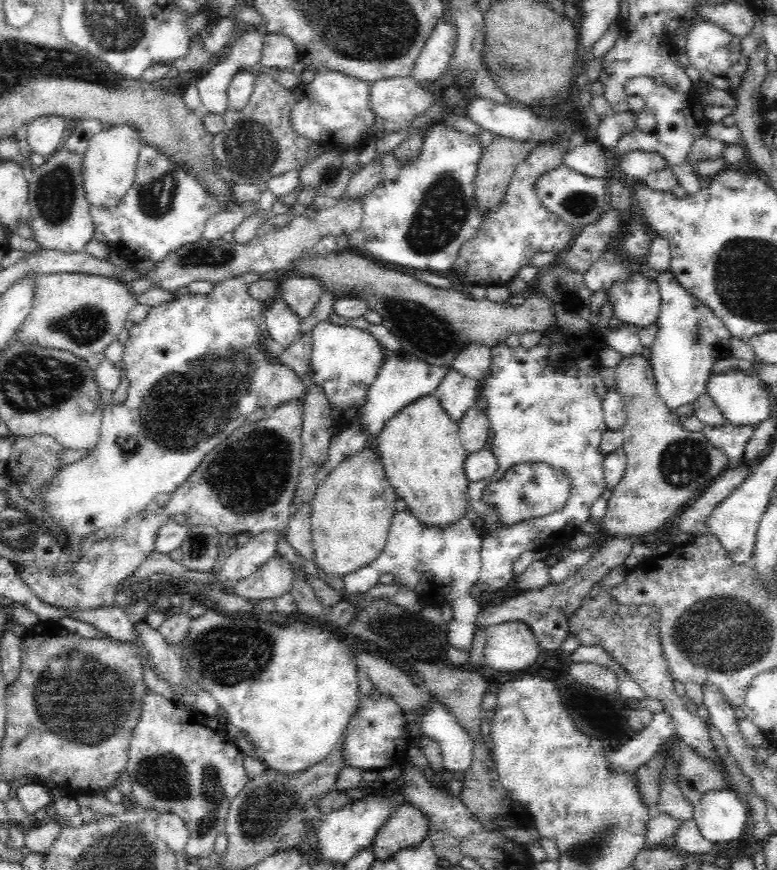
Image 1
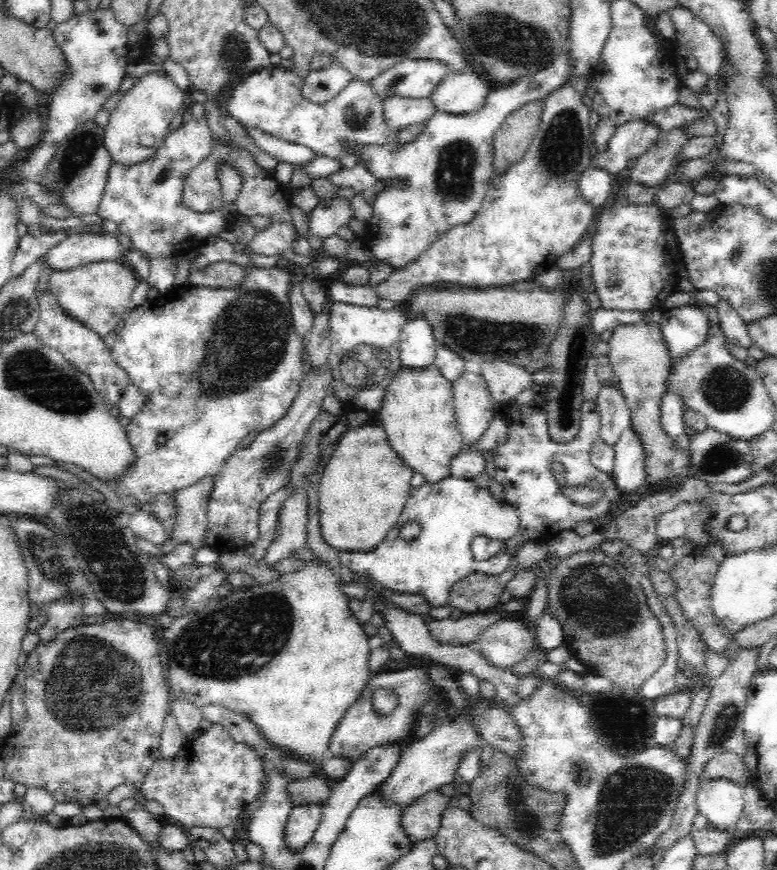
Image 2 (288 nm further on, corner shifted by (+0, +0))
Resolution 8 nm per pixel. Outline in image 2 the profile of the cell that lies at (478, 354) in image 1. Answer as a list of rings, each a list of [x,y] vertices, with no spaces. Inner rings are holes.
[[[504,360],[484,362],[482,372],[484,380],[488,382],[492,400],[498,402],[514,402],[514,398],[526,390],[532,390],[534,376],[516,364],[508,364]]]

